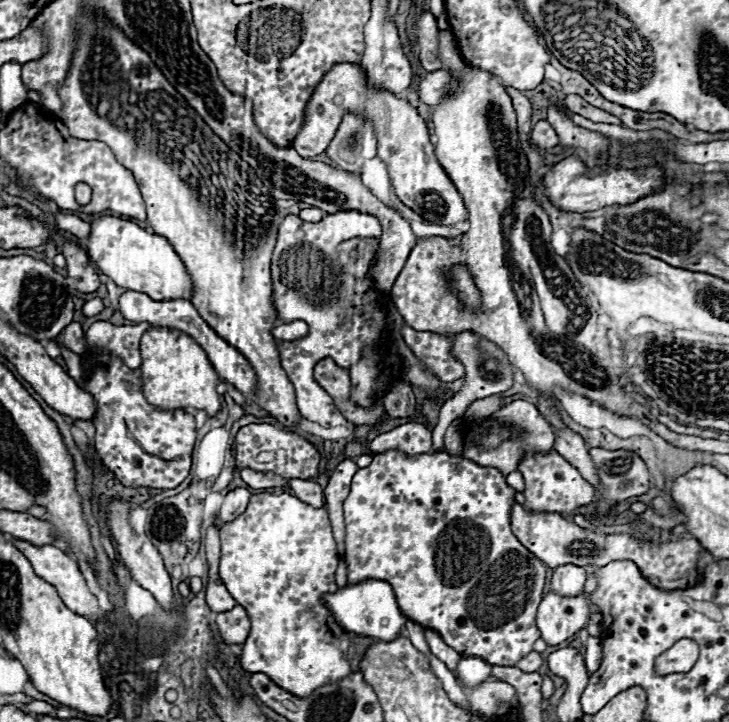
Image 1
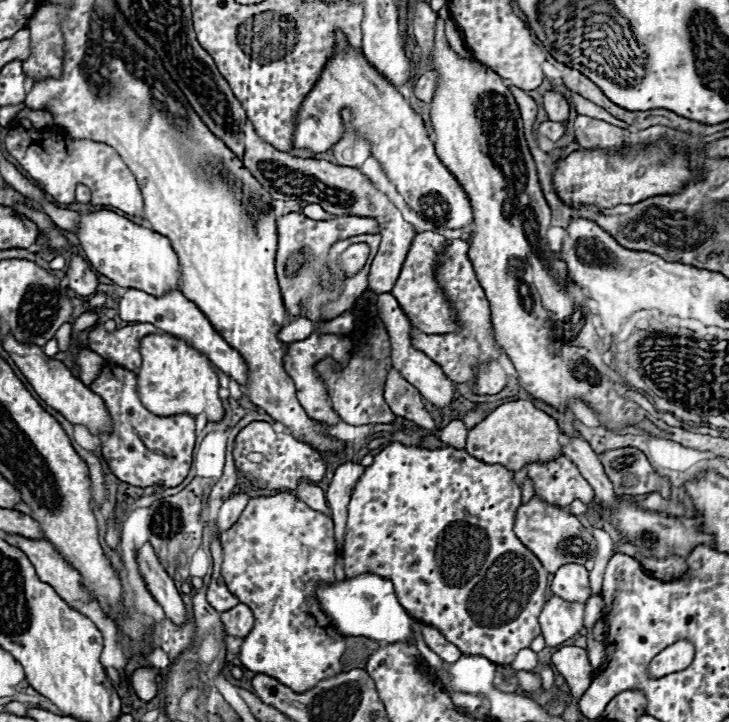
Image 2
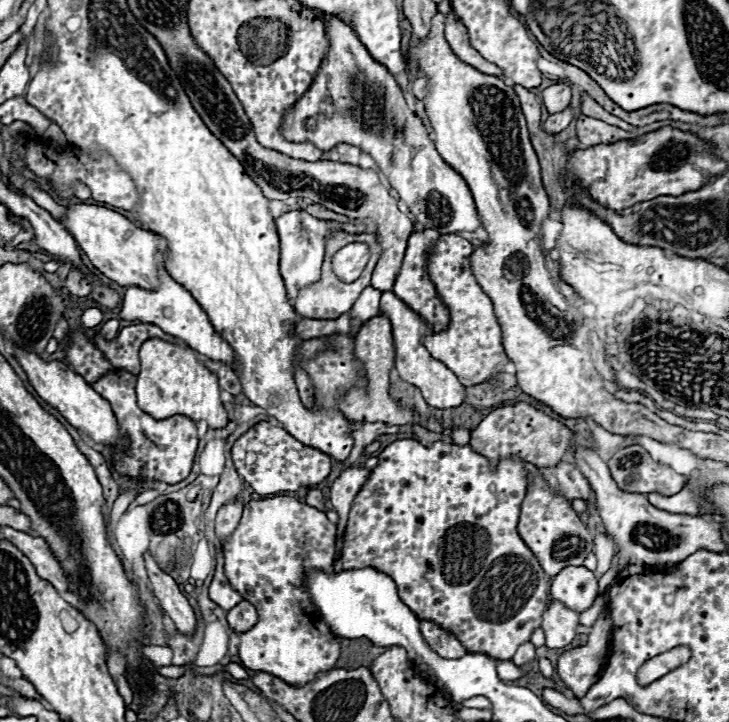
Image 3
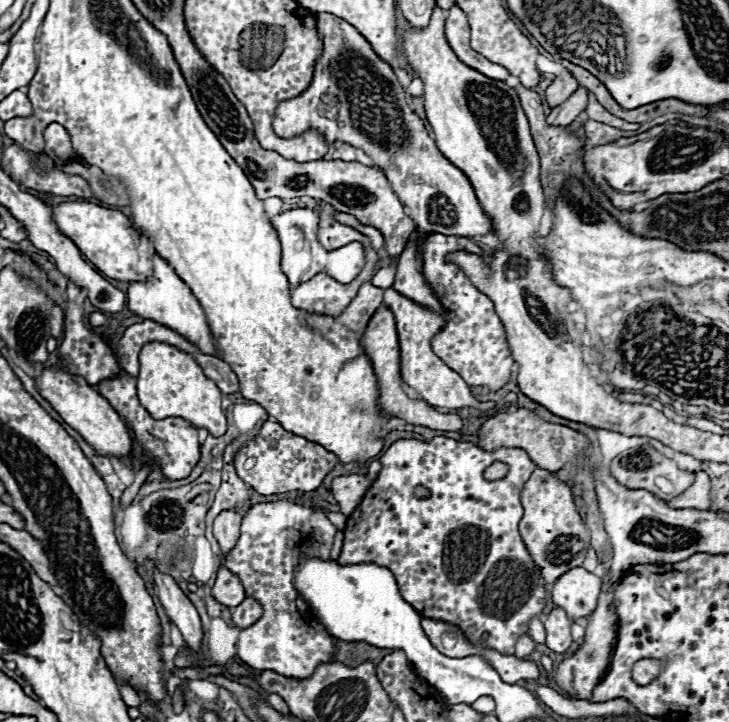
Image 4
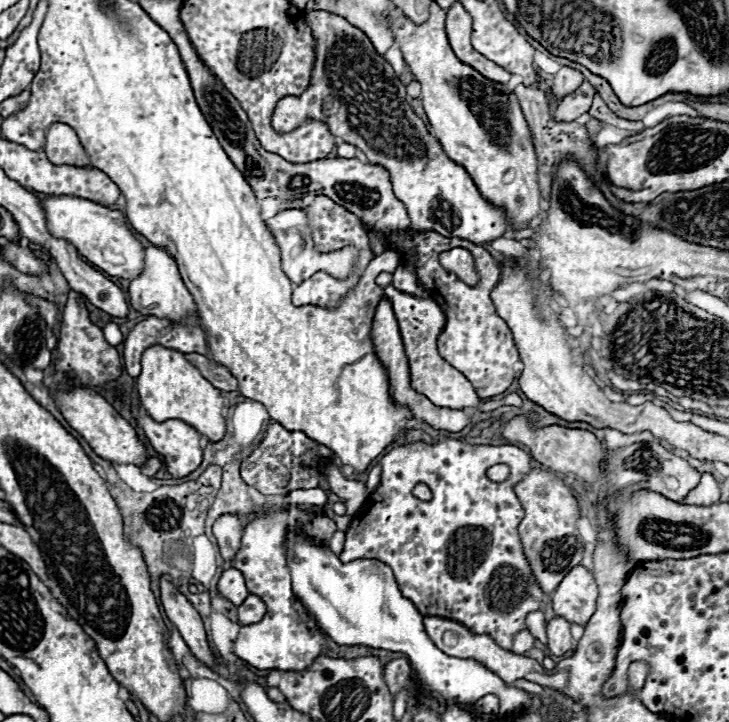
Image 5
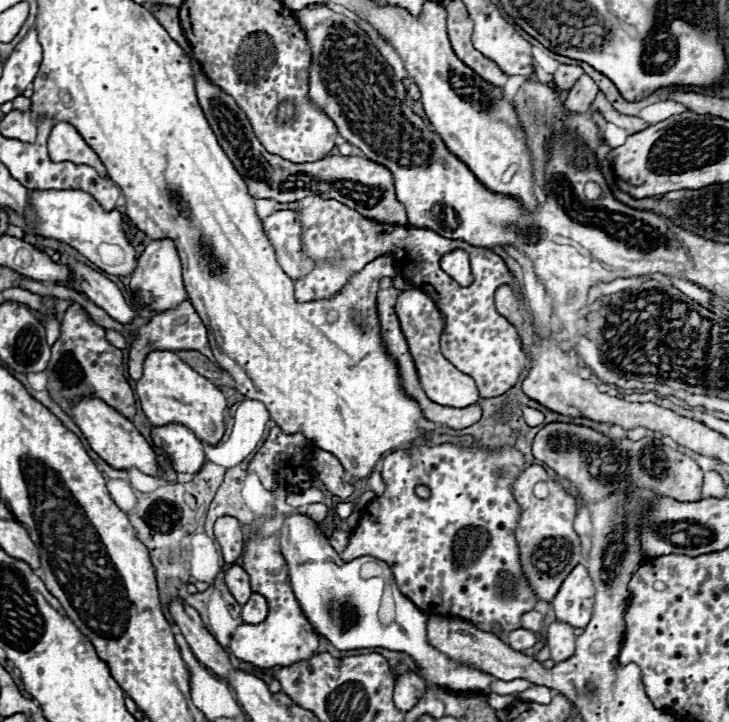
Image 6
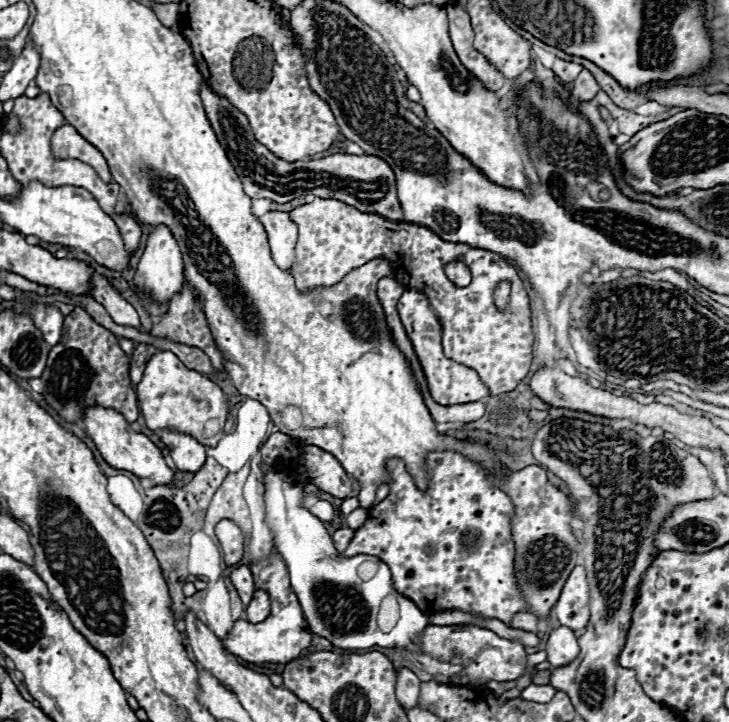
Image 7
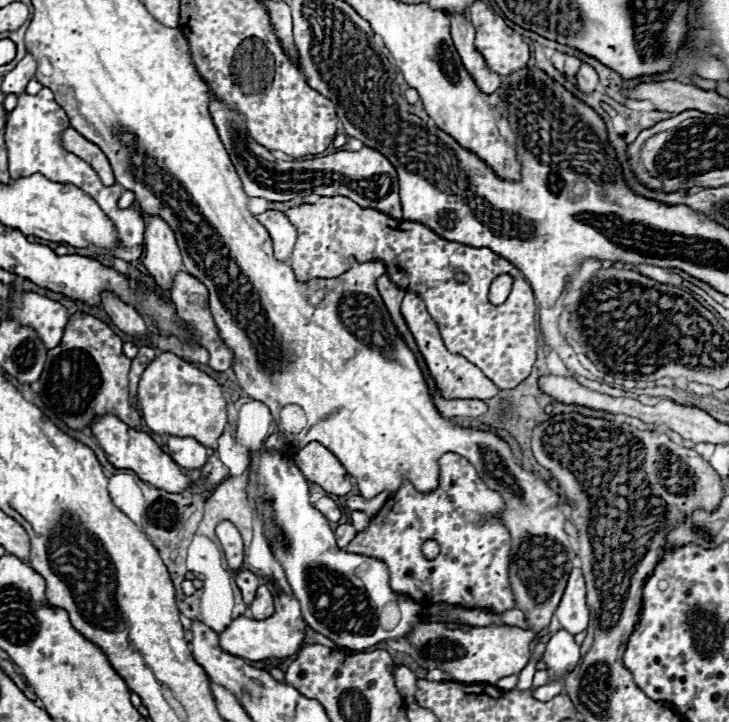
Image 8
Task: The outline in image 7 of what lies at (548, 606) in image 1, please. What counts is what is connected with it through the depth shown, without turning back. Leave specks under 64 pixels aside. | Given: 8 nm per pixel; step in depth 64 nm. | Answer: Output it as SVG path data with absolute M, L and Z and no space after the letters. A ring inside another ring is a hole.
M566 626L552 630L546 642L546 654L548 654L548 662L552 664L552 668L568 666L578 656L578 652L580 648L572 630L568 630Z

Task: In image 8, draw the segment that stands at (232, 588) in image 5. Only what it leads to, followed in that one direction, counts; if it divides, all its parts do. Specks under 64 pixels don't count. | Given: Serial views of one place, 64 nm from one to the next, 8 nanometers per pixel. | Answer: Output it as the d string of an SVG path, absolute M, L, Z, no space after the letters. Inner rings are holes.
M242 570L242 572L236 576L236 584L238 584L238 588L242 590L244 602L250 604L252 598L256 596L258 586L260 586L260 578L258 578L256 574L252 574L250 570Z

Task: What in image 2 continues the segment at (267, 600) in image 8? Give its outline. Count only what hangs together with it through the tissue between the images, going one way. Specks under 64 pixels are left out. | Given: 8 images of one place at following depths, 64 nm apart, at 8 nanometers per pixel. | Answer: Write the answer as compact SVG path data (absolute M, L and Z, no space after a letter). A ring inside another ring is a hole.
M238 604L238 606L222 612L222 622L224 622L226 634L244 638L254 626L254 614L246 604Z

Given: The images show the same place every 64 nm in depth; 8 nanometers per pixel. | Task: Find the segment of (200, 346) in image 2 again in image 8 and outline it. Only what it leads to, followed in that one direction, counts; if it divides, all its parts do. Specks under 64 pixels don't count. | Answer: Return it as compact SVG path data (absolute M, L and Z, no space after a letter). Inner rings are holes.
M150 216L144 238L146 238L144 266L148 274L156 280L156 286L162 292L168 292L172 288L174 276L182 268L182 256L176 244L176 236L160 216Z

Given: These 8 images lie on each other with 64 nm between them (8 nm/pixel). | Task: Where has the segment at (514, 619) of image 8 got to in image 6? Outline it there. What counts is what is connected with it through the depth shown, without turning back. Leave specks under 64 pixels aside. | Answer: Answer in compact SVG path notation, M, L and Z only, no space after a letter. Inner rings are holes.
M532 610L532 612L526 612L524 616L522 616L522 628L526 628L526 630L532 630L532 632L540 632L540 624L542 624L542 614L540 612L536 612L536 610Z

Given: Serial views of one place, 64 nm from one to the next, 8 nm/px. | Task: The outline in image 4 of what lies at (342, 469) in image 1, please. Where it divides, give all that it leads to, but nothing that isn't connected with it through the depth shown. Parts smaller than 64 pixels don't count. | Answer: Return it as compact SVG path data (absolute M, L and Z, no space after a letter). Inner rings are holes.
M360 474L336 476L332 480L332 494L344 516L350 516L356 510L356 506L360 504L360 500L368 492L368 488L370 488L370 480Z

